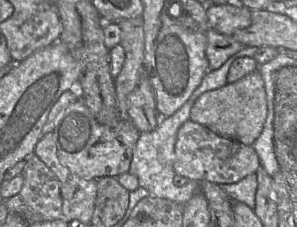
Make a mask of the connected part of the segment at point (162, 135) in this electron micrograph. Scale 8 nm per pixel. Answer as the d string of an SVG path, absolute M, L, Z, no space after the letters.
M245 46L232 55L220 68L208 73L202 79L200 85L192 93L186 103L169 117L161 117L158 126L151 132L142 132L133 150L129 173L138 178L139 185L147 189L150 196L169 199L184 205L194 194L200 191L200 182L190 180L186 185L177 187L174 182L175 143L179 128L190 119L191 108L201 94L206 91L219 89L227 82L228 71L234 60L240 57L253 57L260 47Z

